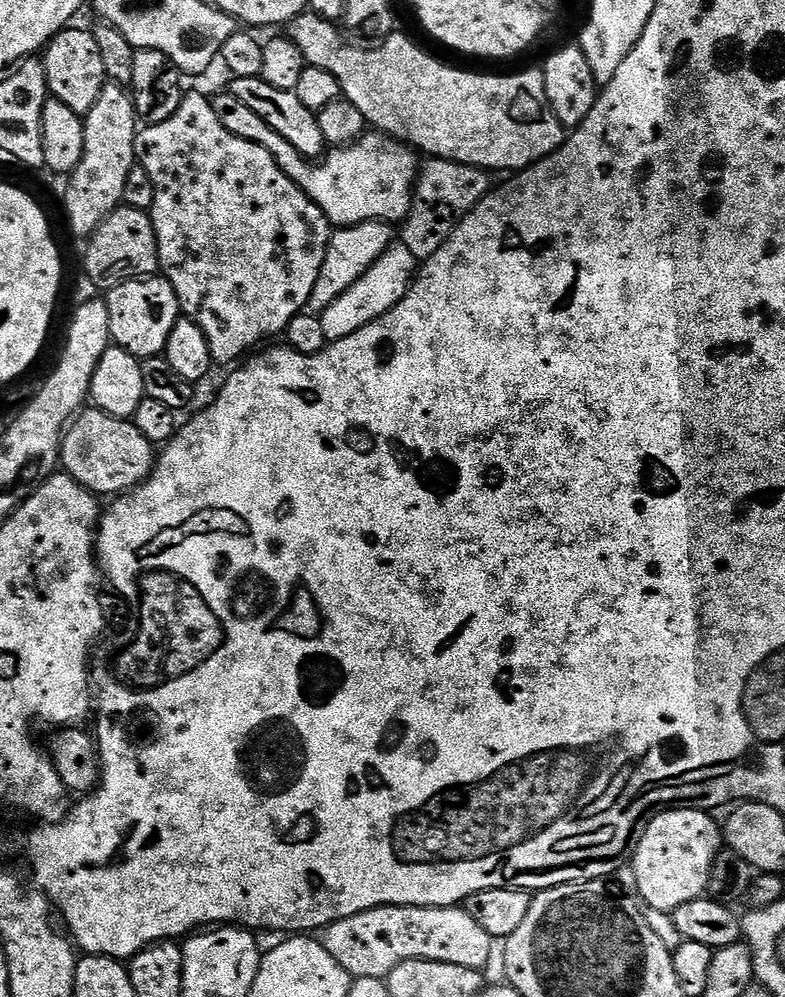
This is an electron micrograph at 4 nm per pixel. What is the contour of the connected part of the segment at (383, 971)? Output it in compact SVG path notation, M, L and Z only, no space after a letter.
M389 906L387 908L371 908L362 914L354 914L350 918L342 918L329 924L319 933L318 939L331 956L338 961L338 966L353 976L362 978L378 978L384 980L399 964L407 960L429 960L430 962L446 962L454 966L487 969L492 960L492 944L494 937L486 934L474 918L462 906L455 908L402 908Z

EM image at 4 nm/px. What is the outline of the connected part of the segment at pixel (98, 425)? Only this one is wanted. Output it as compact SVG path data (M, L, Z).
M88 406L68 425L64 439L60 441L60 464L63 471L77 480L83 488L97 497L115 498L144 483L152 475L154 467L154 445L142 438L142 430L134 426L131 419L123 416L111 416L101 408Z

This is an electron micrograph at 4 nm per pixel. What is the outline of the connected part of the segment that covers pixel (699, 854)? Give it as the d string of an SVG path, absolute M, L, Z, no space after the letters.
M674 808L670 812L661 812L648 821L648 829L642 834L630 857L636 879L635 891L647 907L671 914L678 906L686 906L686 902L694 902L707 893L710 866L722 851L721 825L715 824L708 816L711 815L707 811L698 808Z

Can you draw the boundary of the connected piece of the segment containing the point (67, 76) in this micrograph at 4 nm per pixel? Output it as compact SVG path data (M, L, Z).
M65 27L63 32L48 41L42 52L42 63L51 99L62 102L62 106L70 106L74 114L83 118L87 116L90 106L98 102L98 94L104 88L106 77L98 42L94 42L91 31L83 32L76 27Z

